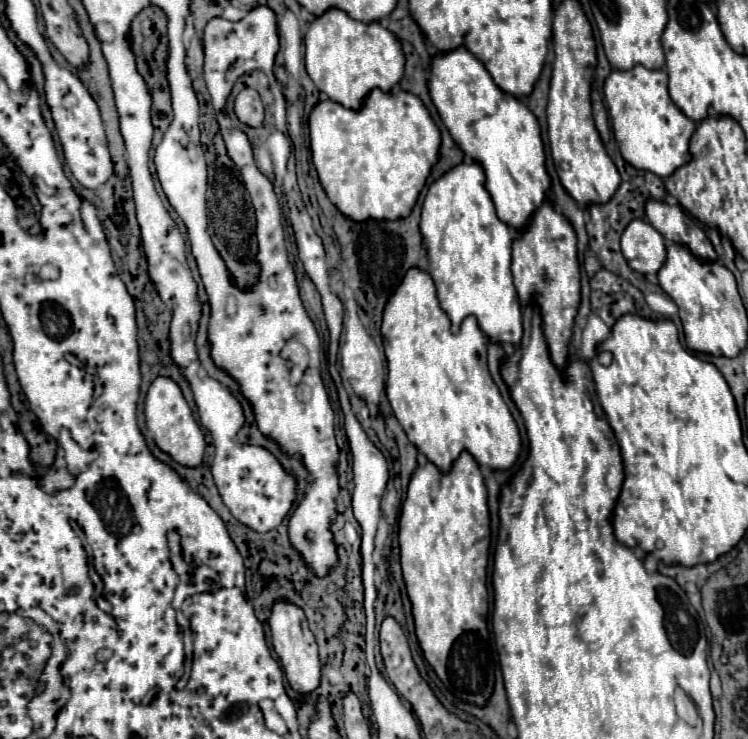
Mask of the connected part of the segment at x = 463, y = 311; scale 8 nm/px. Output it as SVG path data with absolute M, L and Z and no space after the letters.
M461 163L429 187L421 213L421 235L427 247L427 271L437 287L441 309L451 319L451 331L457 333L461 321L473 315L489 341L519 345L523 325L511 277L513 231L499 221L485 189L485 173L477 163Z

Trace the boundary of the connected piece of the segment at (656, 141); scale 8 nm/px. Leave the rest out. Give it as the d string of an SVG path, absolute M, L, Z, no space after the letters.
M635 65L629 71L613 71L605 79L605 105L617 147L635 169L669 177L675 169L689 163L689 139L695 123L683 115L667 93L667 73Z

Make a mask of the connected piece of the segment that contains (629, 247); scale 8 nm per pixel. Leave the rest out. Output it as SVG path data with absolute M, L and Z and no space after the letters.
M633 219L621 235L621 251L627 265L643 275L657 273L665 263L665 239L647 221Z

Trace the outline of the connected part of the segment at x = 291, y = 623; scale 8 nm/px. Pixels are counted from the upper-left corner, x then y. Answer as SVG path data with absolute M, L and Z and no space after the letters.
M283 599L283 603L273 603L269 627L271 627L273 649L279 655L281 667L285 669L291 689L295 689L297 693L311 693L313 689L317 689L321 683L321 663L319 663L319 655L317 655L317 643L309 629L303 609L285 599Z

